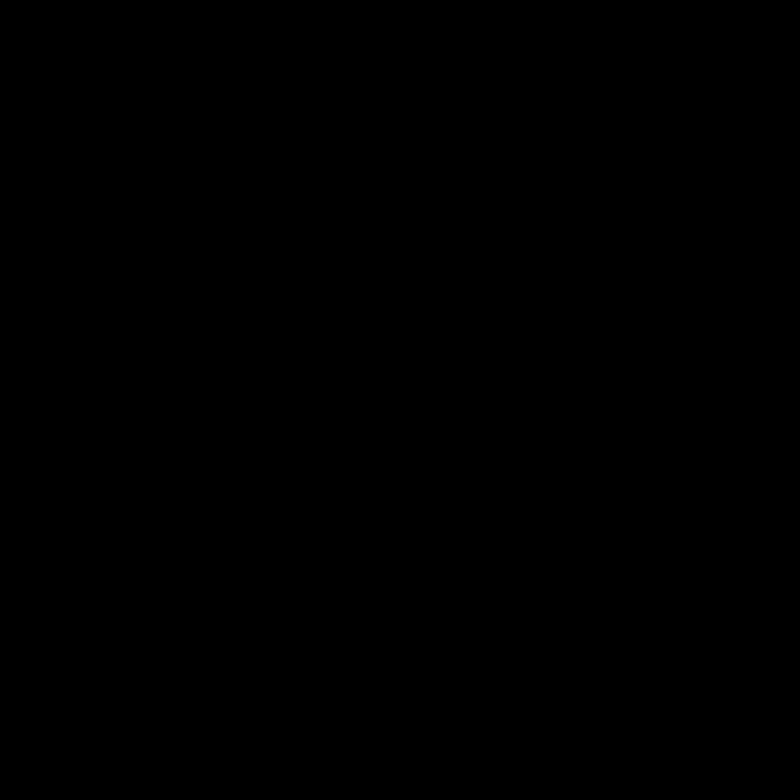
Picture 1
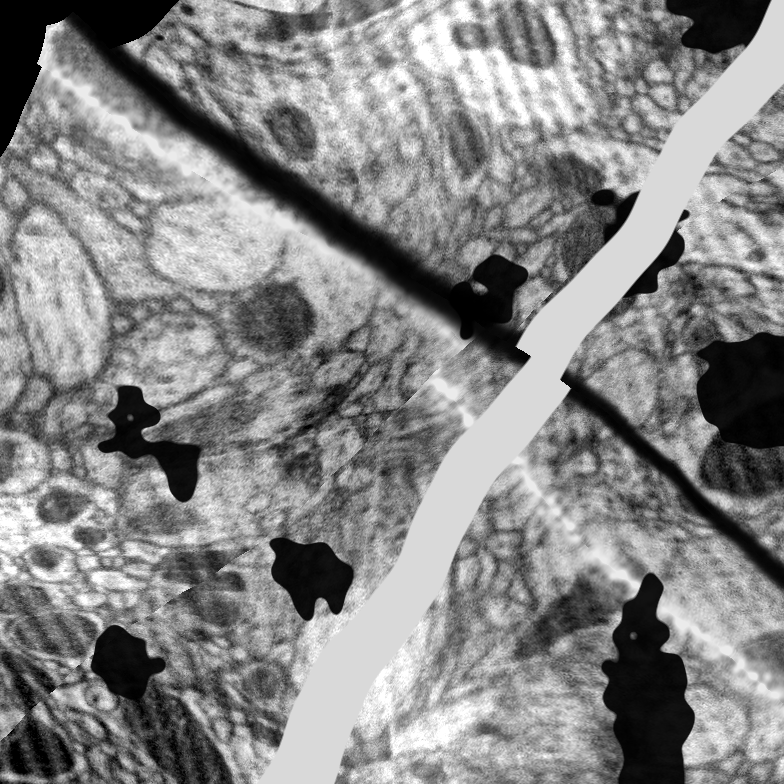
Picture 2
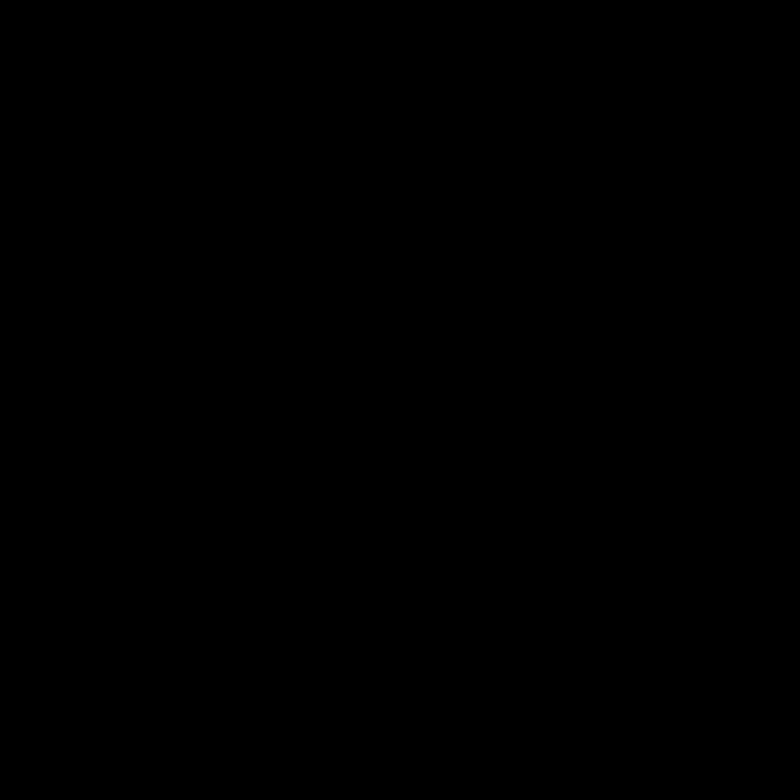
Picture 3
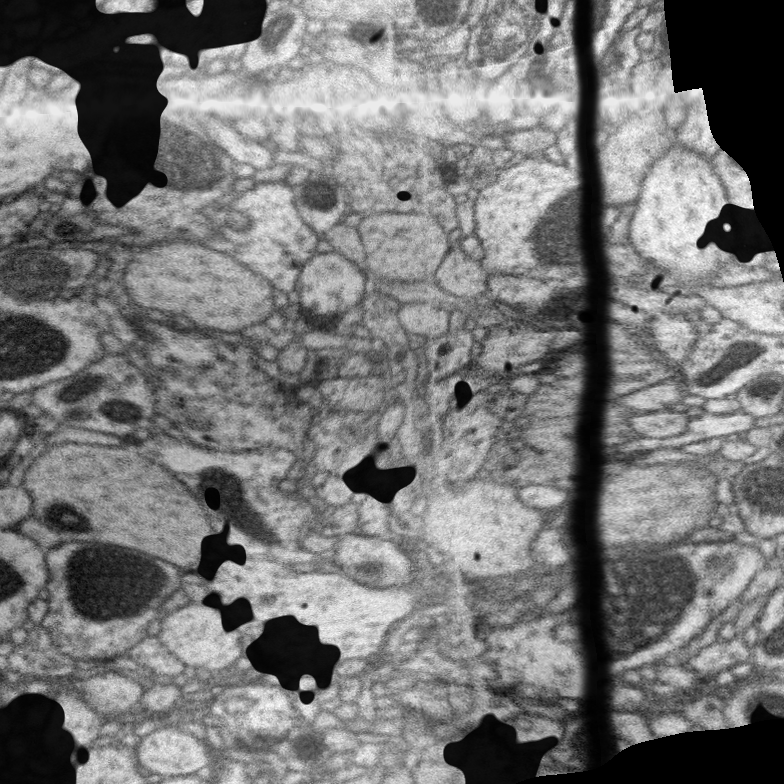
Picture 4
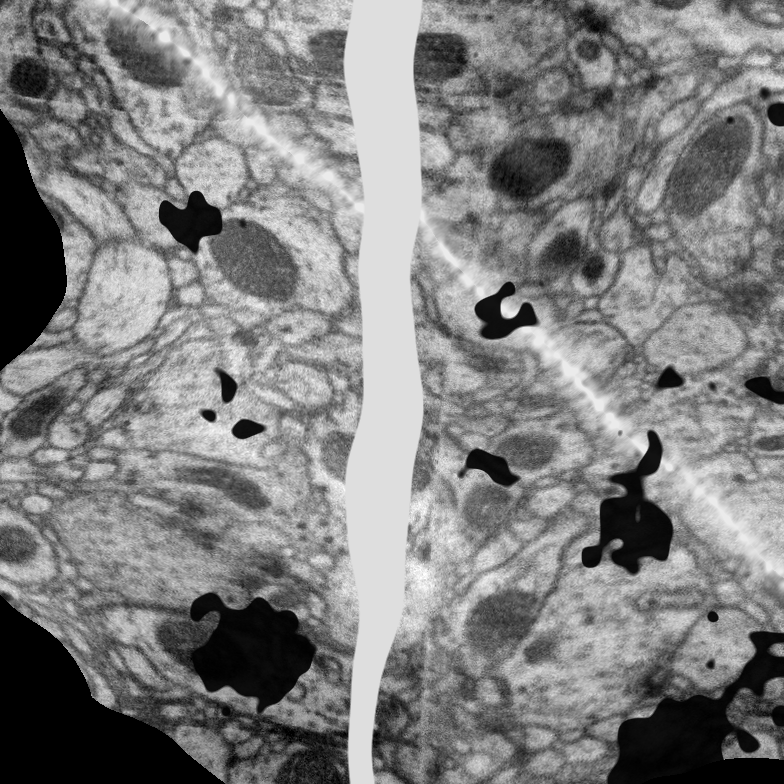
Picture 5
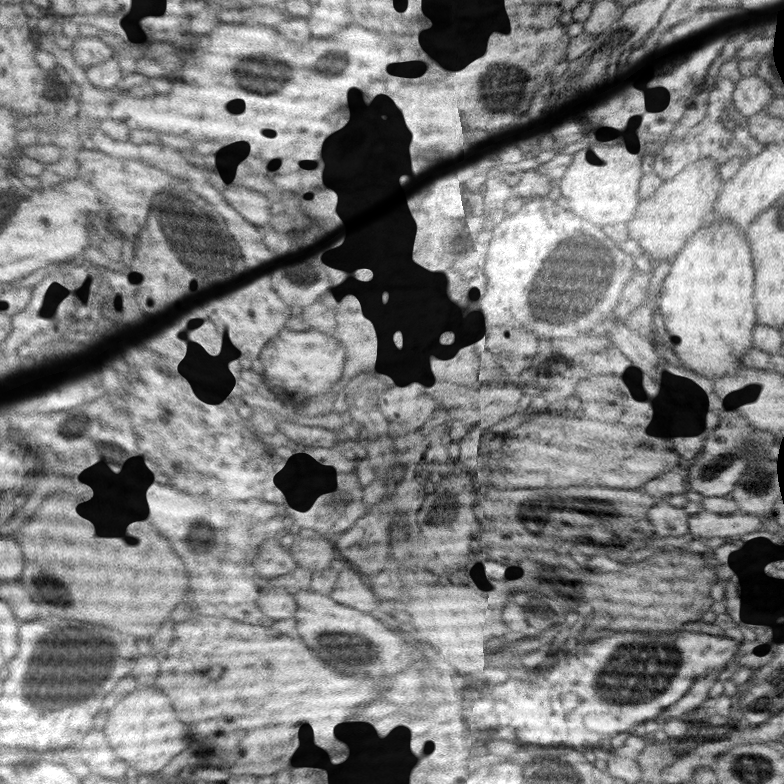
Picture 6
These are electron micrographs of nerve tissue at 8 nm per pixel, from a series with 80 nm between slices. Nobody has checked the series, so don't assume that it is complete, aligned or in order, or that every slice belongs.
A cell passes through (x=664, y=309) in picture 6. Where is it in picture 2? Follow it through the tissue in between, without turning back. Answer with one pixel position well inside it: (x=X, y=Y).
(x=49, y=280)

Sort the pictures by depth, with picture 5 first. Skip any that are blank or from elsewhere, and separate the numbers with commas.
5, 6, 4, 2

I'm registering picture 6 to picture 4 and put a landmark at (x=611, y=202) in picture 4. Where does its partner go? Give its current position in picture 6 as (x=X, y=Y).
(x=657, y=253)

